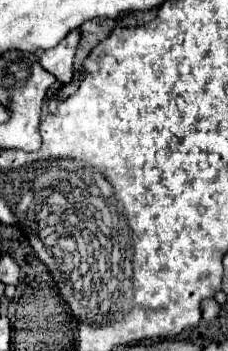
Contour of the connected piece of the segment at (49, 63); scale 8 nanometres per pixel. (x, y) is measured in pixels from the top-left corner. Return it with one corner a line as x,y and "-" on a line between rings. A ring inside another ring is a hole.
75,29
57,47
39,51
39,63
49,73
55,73
57,81
61,83
69,83
75,75
73,61
75,61
75,51
79,47
79,39
81,39
81,31

